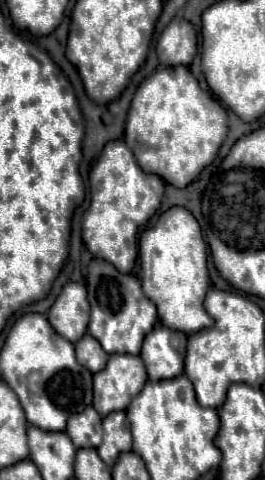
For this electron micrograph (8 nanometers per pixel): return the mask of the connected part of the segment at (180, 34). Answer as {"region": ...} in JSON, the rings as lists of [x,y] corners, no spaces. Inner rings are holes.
{"region":[[[176,16],[162,32],[158,44],[156,44],[156,52],[158,52],[158,60],[166,66],[178,66],[184,64],[188,66],[194,58],[198,50],[198,36],[194,26]]]}

